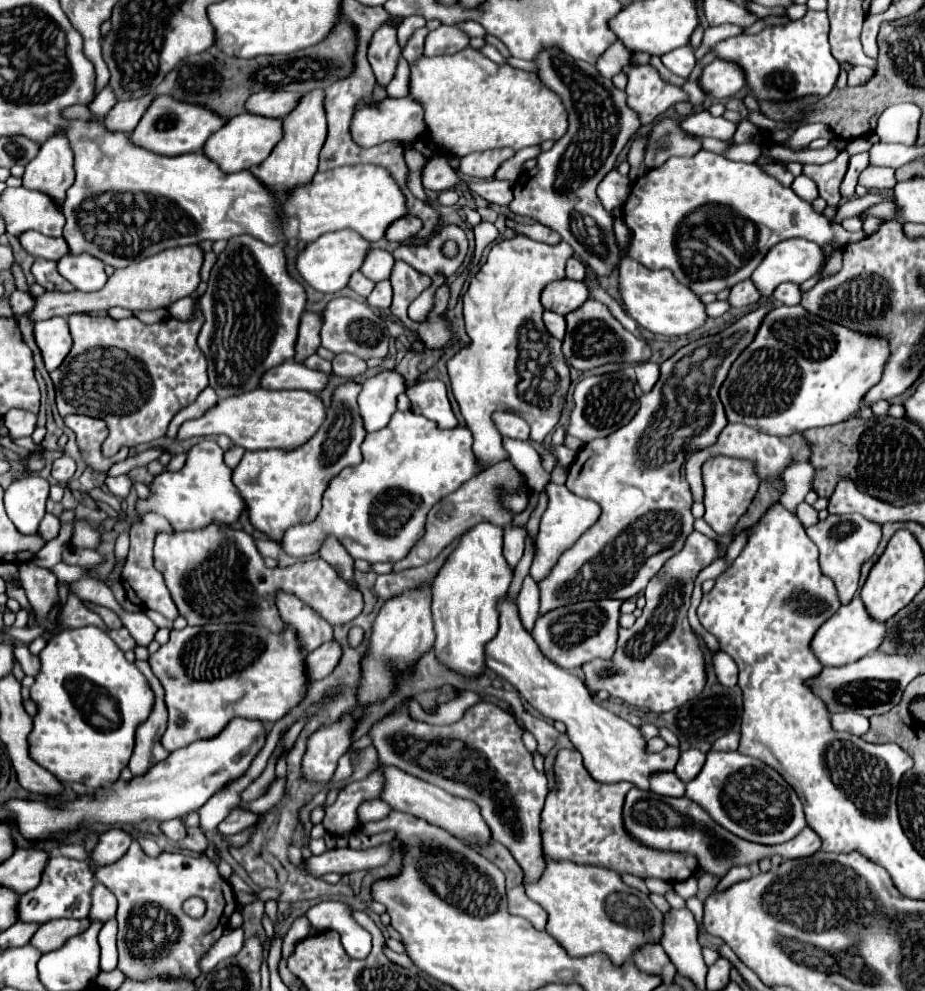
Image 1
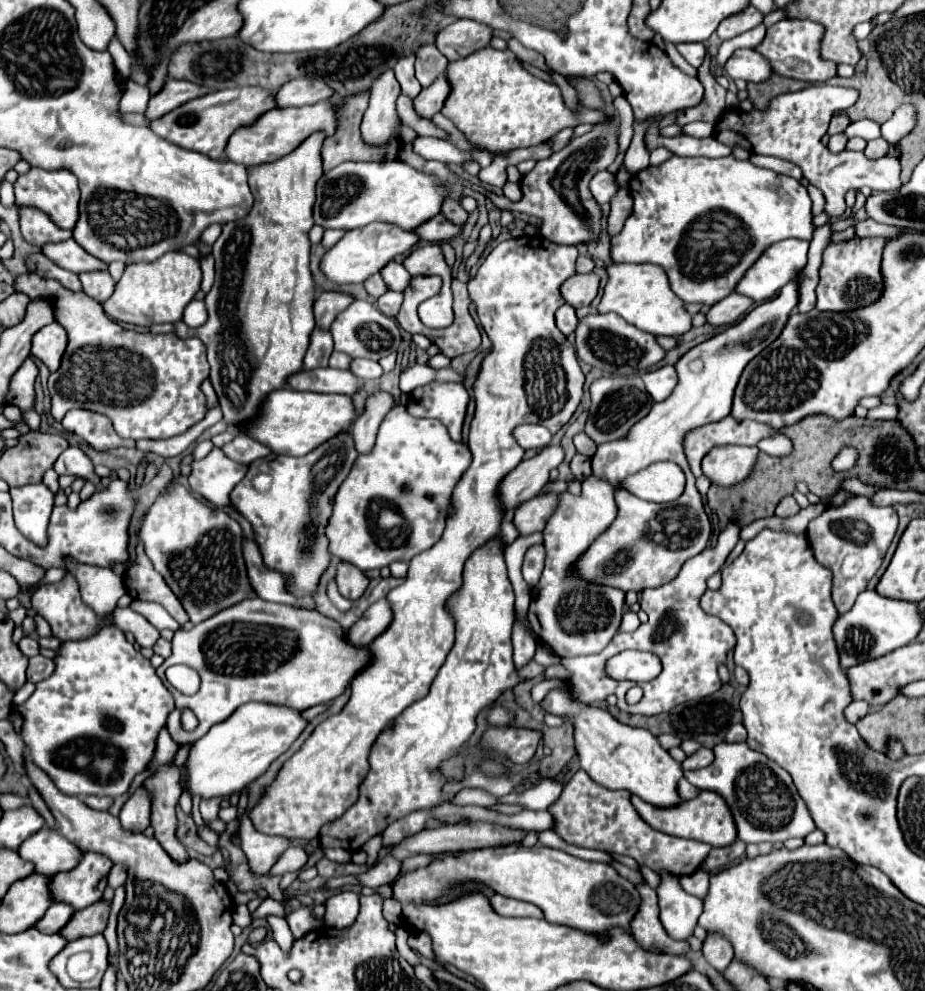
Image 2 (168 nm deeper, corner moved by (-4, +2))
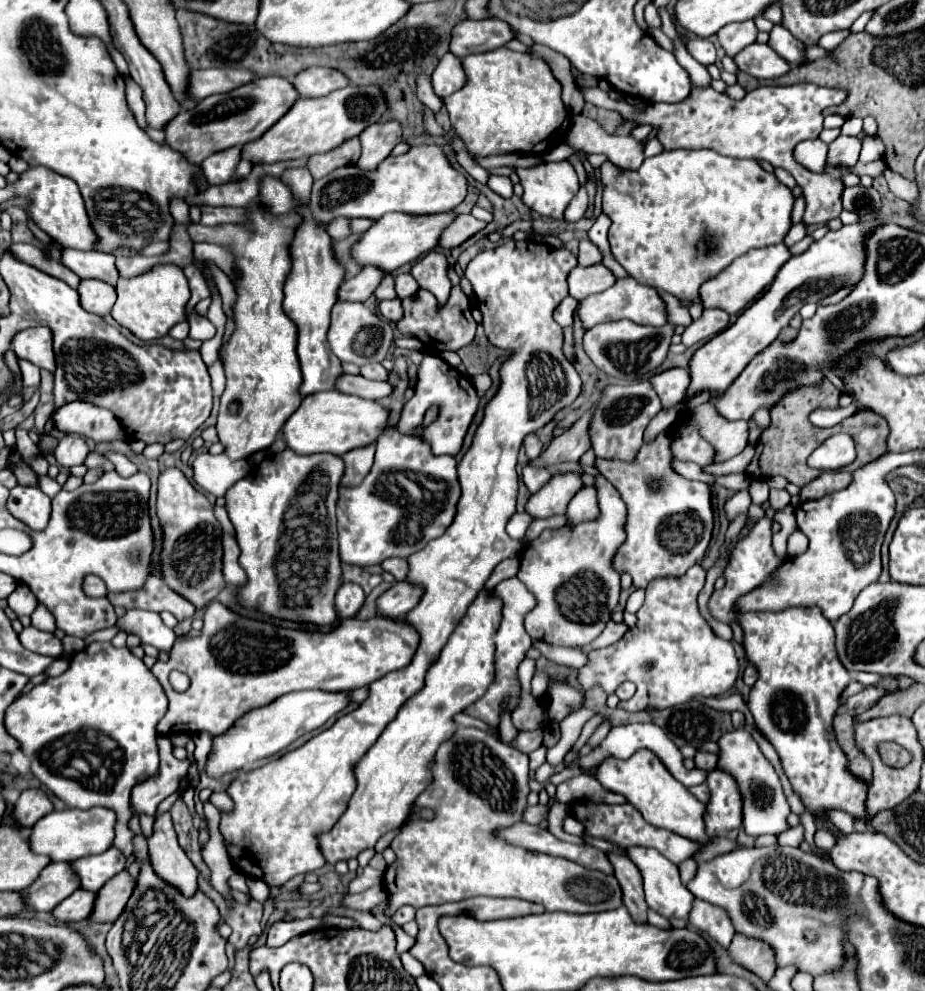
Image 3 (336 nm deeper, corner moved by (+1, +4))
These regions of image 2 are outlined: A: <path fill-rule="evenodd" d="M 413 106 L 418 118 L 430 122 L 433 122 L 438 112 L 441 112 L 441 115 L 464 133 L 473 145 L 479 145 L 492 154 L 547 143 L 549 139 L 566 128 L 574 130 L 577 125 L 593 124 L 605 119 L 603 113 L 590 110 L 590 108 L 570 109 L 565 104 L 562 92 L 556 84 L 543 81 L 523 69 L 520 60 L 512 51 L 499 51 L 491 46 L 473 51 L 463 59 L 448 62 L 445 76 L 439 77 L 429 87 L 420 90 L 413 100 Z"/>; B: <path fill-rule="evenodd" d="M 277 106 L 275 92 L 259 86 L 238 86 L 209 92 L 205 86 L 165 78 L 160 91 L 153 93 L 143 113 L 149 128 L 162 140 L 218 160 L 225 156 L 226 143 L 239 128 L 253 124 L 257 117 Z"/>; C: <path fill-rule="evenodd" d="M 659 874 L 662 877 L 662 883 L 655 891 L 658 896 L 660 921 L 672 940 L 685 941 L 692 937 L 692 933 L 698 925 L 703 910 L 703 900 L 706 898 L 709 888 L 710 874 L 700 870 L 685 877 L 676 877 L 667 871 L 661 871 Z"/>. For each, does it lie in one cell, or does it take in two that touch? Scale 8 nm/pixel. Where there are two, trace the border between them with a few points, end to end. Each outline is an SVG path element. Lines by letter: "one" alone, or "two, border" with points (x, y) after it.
A: two, border (445, 76), (444, 78), (449, 85), (449, 92), (440, 109), (441, 111)
B: two, border (208, 91), (183, 104), (179, 104), (164, 115), (158, 116), (149, 122)
C: two, border (679, 877), (680, 886), (702, 900)

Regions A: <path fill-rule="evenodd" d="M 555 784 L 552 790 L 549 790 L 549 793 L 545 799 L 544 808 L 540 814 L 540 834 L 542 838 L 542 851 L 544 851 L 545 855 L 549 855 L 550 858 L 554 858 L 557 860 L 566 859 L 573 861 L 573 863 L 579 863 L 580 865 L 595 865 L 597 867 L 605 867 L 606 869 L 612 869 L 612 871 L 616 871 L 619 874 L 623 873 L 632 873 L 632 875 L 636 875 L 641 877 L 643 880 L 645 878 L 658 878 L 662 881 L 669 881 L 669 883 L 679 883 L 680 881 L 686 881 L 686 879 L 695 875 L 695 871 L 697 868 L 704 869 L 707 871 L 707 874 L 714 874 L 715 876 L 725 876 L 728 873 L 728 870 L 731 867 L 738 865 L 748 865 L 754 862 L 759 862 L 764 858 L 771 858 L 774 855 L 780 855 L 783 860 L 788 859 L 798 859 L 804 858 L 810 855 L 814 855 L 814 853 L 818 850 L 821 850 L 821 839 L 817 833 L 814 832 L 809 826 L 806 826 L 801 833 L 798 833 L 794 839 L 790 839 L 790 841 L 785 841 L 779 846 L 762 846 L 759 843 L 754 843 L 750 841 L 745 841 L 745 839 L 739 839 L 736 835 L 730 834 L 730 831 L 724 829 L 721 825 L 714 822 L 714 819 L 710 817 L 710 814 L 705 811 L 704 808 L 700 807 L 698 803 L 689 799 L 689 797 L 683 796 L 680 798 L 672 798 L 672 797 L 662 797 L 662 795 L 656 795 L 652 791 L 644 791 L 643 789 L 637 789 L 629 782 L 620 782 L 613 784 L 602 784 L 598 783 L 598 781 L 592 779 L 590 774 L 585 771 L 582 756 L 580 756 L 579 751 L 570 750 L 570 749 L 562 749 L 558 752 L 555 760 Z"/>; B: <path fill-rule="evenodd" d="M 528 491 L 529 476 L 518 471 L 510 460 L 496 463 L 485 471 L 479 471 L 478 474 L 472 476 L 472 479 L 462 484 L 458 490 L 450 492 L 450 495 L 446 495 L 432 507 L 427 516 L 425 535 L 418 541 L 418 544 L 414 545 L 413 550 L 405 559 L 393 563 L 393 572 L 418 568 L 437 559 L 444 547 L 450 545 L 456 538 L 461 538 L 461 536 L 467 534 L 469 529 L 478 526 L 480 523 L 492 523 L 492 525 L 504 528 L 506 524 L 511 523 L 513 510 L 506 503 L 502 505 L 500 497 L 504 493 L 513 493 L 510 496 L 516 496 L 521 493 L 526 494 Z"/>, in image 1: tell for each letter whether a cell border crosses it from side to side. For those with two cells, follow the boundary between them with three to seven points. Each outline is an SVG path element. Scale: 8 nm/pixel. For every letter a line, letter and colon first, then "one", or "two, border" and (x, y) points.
A: two, border (632, 785), (622, 806), (625, 828), (648, 846), (692, 853), (699, 867)
B: one

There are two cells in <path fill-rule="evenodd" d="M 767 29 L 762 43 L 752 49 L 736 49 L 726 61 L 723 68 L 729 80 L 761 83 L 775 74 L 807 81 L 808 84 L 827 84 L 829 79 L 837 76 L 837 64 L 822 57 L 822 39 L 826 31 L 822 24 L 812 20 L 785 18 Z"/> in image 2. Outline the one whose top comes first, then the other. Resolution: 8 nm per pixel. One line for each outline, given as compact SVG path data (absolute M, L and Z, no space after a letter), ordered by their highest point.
M785 18L767 29L762 43L754 47L754 51L766 58L773 74L807 81L808 84L827 84L829 79L837 76L837 64L822 57L822 39L826 31L822 24Z
M754 48L736 49L723 68L729 80L741 79L747 83L761 83L773 74L766 58L756 53Z

